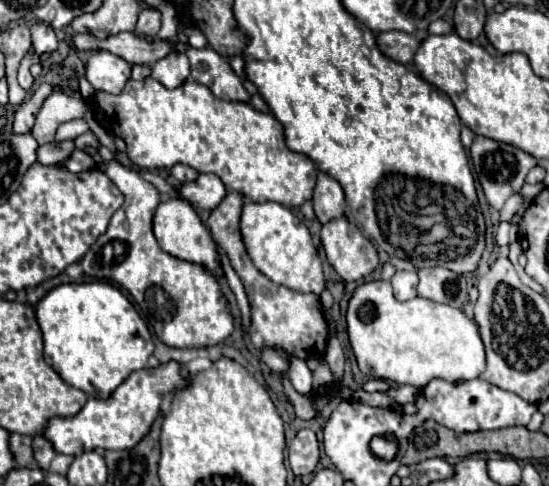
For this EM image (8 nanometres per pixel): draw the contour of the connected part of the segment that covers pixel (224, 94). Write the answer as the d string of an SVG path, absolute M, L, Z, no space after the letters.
M188 48L188 58L192 66L192 80L208 86L216 98L250 102L250 94L246 92L242 78L234 74L230 64L216 50Z

